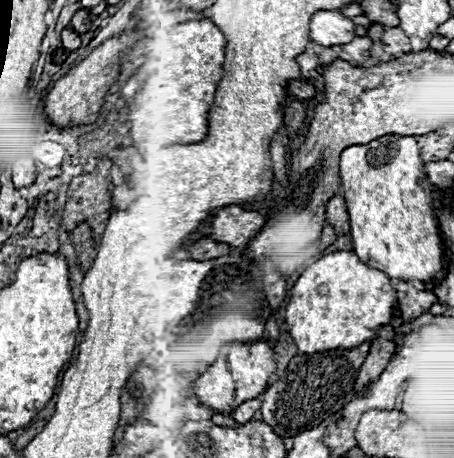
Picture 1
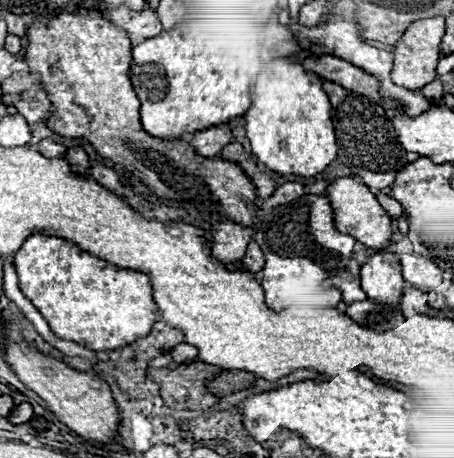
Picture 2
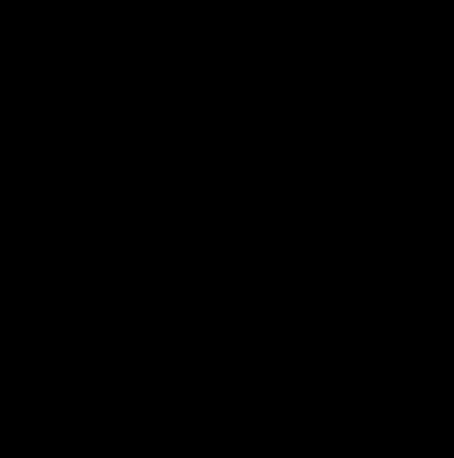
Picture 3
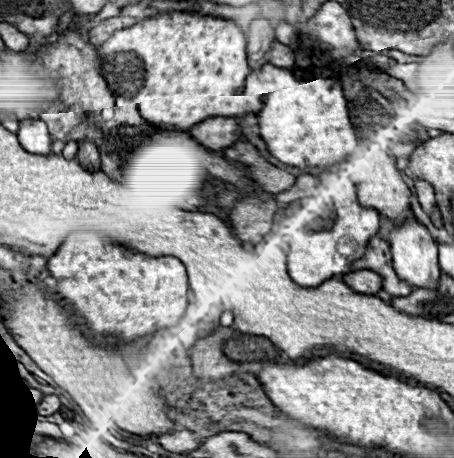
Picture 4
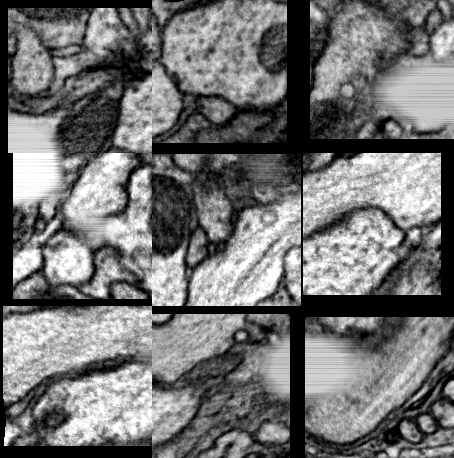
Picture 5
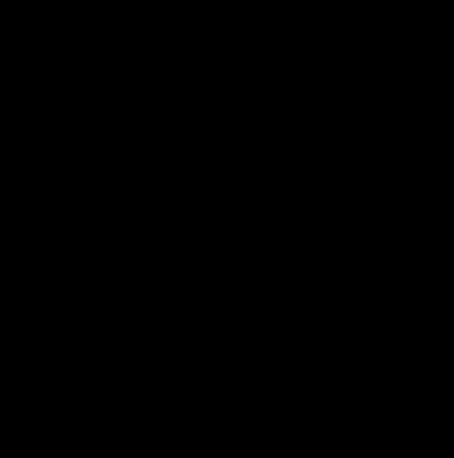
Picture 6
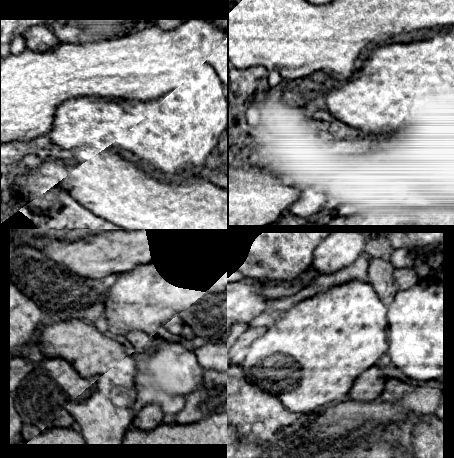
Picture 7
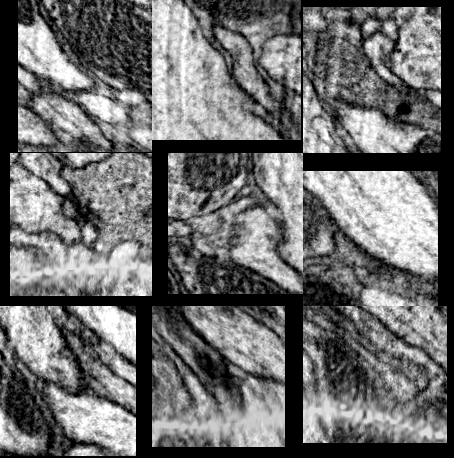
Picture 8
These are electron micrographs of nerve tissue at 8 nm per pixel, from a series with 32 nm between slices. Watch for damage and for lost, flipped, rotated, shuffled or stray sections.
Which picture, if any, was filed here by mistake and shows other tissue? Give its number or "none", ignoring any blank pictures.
8

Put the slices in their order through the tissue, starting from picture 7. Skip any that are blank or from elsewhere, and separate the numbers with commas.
7, 4, 5, 2, 1

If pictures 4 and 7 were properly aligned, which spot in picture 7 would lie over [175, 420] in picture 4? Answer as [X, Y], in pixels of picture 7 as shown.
[292, 184]

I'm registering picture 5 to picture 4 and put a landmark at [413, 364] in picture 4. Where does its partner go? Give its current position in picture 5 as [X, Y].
[72, 354]

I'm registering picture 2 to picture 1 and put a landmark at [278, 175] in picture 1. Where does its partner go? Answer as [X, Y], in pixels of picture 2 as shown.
[172, 217]

